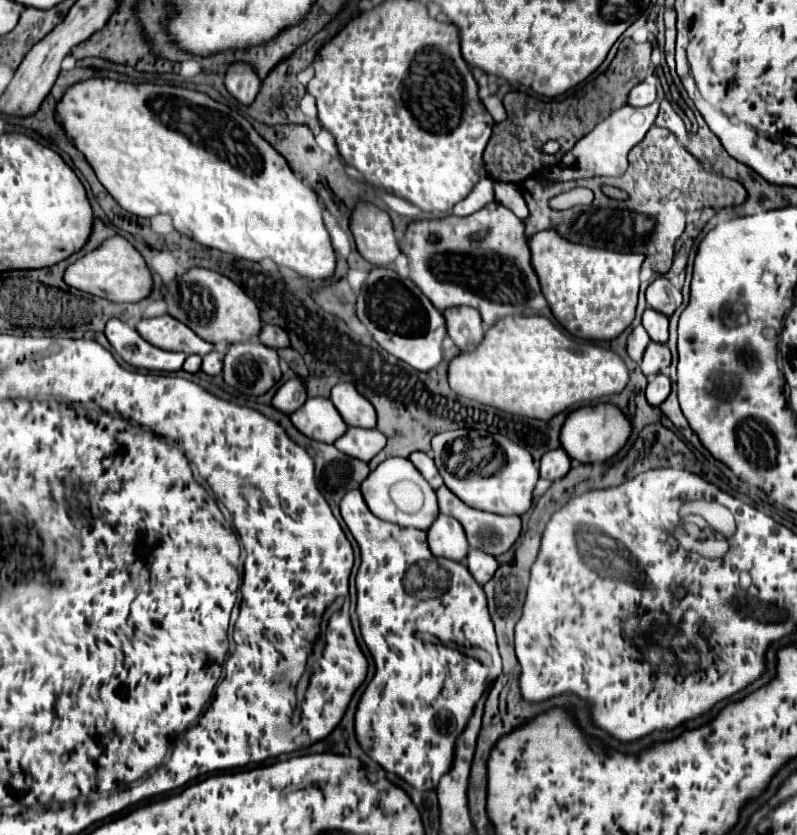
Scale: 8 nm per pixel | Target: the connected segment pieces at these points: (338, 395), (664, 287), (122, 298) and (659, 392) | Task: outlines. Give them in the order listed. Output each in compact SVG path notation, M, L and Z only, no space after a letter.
M338 383L332 389L332 403L350 427L364 427L374 429L376 427L376 411L368 399L364 399L352 383Z
M658 277L646 289L646 301L654 311L670 317L682 305L682 293L674 289L666 277Z
M116 235L104 241L98 249L84 255L80 261L70 265L64 273L64 281L84 293L114 301L114 303L138 303L152 293L152 273L144 257L124 237Z
M658 373L646 387L646 399L650 405L658 407L670 395L670 379L664 373Z

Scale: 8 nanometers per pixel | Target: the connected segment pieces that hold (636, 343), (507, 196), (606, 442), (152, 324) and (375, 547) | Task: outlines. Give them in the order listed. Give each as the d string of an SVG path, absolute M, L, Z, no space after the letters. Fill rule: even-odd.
M642 325L634 327L634 331L632 331L630 337L628 337L628 355L630 355L630 359L636 361L636 363L640 363L648 343L650 343L650 337L648 337L646 329L644 329Z
M496 181L496 201L502 203L504 207L508 207L516 217L526 217L528 215L528 207L520 195L520 188L515 183L504 183L504 181Z
M598 403L598 405L584 405L574 409L562 429L560 429L560 443L570 459L578 463L602 463L614 457L632 435L630 419L612 403Z
M170 315L140 319L134 329L140 331L140 335L148 343L154 343L154 347L164 351L182 351L186 355L192 355L192 353L206 355L214 349L212 343L200 339L190 327L186 327L184 323L180 323Z
M358 489L348 491L344 495L340 511L362 553L362 563L356 575L356 613L360 619L362 639L368 645L376 665L376 675L368 683L356 711L358 743L382 769L400 775L418 791L436 789L442 773L450 769L454 739L462 733L462 727L466 727L466 719L470 719L474 703L478 703L492 675L502 671L496 633L486 607L486 595L464 565L464 569L452 571L450 593L428 601L410 599L410 595L402 591L402 575L404 569L410 567L414 561L432 559L432 553L426 543L426 531L412 527L406 529L378 519L376 515L372 515L372 511L368 511L368 505L364 503L362 493ZM474 649L482 649L484 653L488 653L490 665L484 665L480 659L476 659Z

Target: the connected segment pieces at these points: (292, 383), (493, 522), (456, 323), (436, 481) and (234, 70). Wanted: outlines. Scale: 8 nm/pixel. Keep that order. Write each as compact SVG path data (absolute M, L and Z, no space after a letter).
M290 379L290 381L286 381L286 383L278 389L278 393L276 393L274 399L272 399L272 405L274 405L278 411L290 415L290 413L294 413L296 409L300 409L306 399L308 399L308 393L306 393L304 383L302 383L300 379Z
M442 485L436 493L438 493L440 513L450 515L450 517L454 517L454 519L460 521L460 525L466 531L466 537L468 537L468 543L470 543L472 549L480 549L484 553L490 553L490 555L498 557L498 555L506 553L516 543L516 539L520 535L520 529L522 529L522 523L520 523L520 517L518 515L504 517L504 515L494 515L494 513L486 513L486 511L472 509L466 503L462 503L454 493L450 493L446 485Z
M450 307L444 313L446 333L460 347L460 351L472 351L484 335L484 323L474 307Z
M412 453L408 459L410 459L410 461L414 463L414 467L424 475L424 479L430 483L432 489L438 489L438 487L442 485L442 477L438 475L438 469L436 469L434 461L432 461L426 453Z
M232 63L226 71L224 83L226 83L226 89L244 105L250 105L256 99L258 89L262 85L254 67L246 63Z

